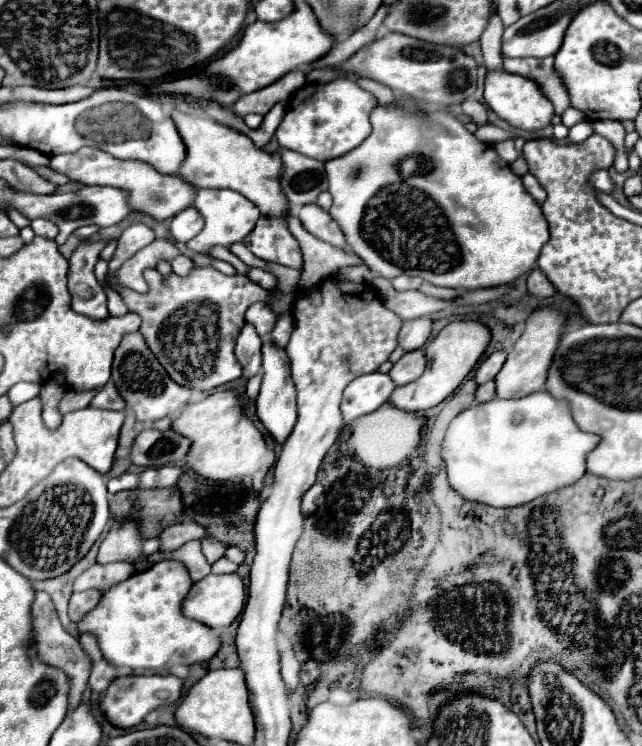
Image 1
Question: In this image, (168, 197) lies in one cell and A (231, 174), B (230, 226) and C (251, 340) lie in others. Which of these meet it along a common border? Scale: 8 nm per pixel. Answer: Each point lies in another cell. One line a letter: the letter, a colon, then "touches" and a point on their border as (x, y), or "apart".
A: touches (187, 181)
B: touches (194, 196)
C: apart

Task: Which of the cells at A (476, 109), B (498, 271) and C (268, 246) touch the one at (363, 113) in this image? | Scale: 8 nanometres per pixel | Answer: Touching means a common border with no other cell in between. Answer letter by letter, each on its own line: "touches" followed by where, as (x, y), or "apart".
A: apart
B: touches (362, 140)
C: apart

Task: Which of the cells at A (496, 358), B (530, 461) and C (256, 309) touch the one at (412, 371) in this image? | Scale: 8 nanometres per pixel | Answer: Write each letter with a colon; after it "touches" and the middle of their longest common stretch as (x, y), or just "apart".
A: apart
B: apart
C: apart

